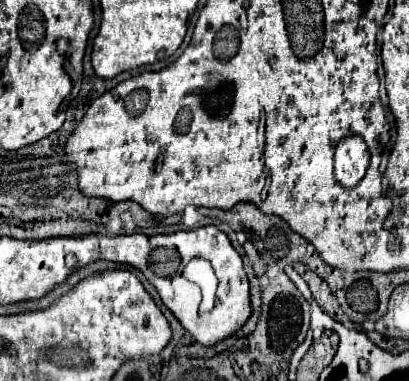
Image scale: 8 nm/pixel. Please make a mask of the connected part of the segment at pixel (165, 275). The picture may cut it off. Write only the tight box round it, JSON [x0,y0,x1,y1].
[115,225,251,345]

